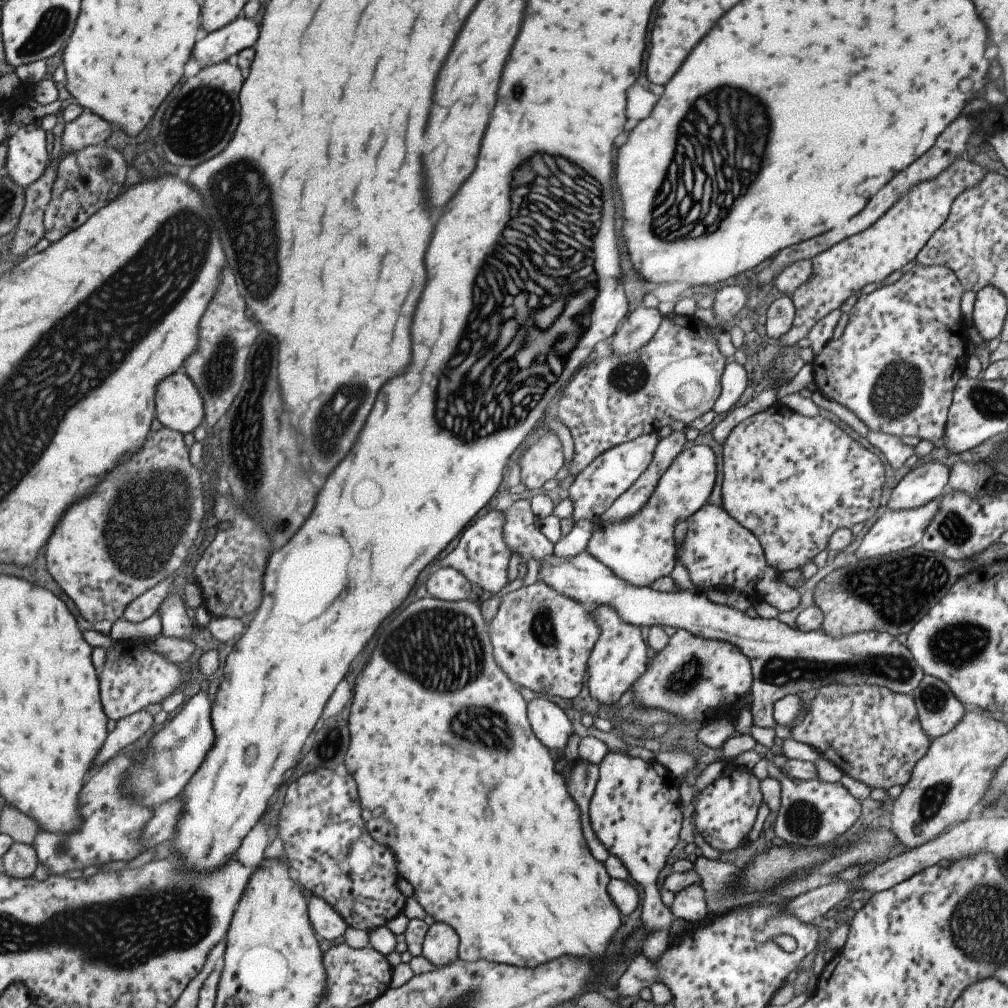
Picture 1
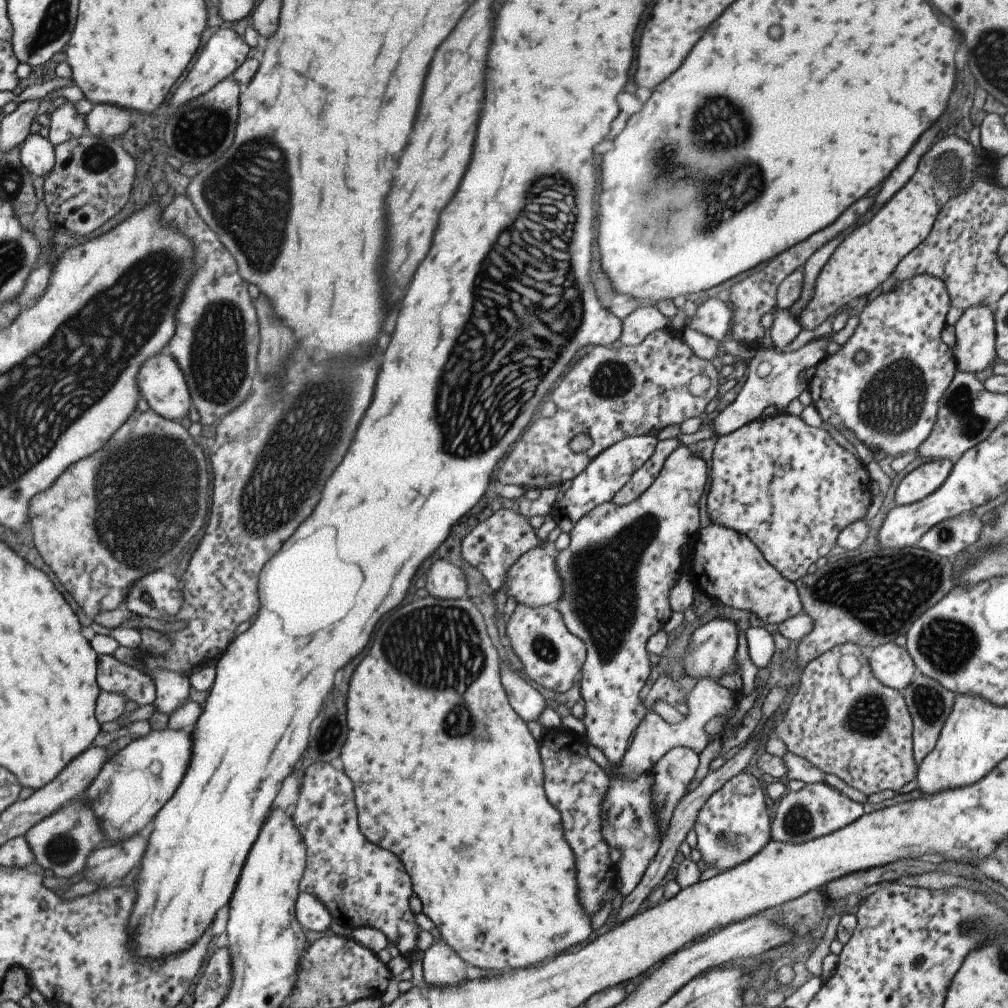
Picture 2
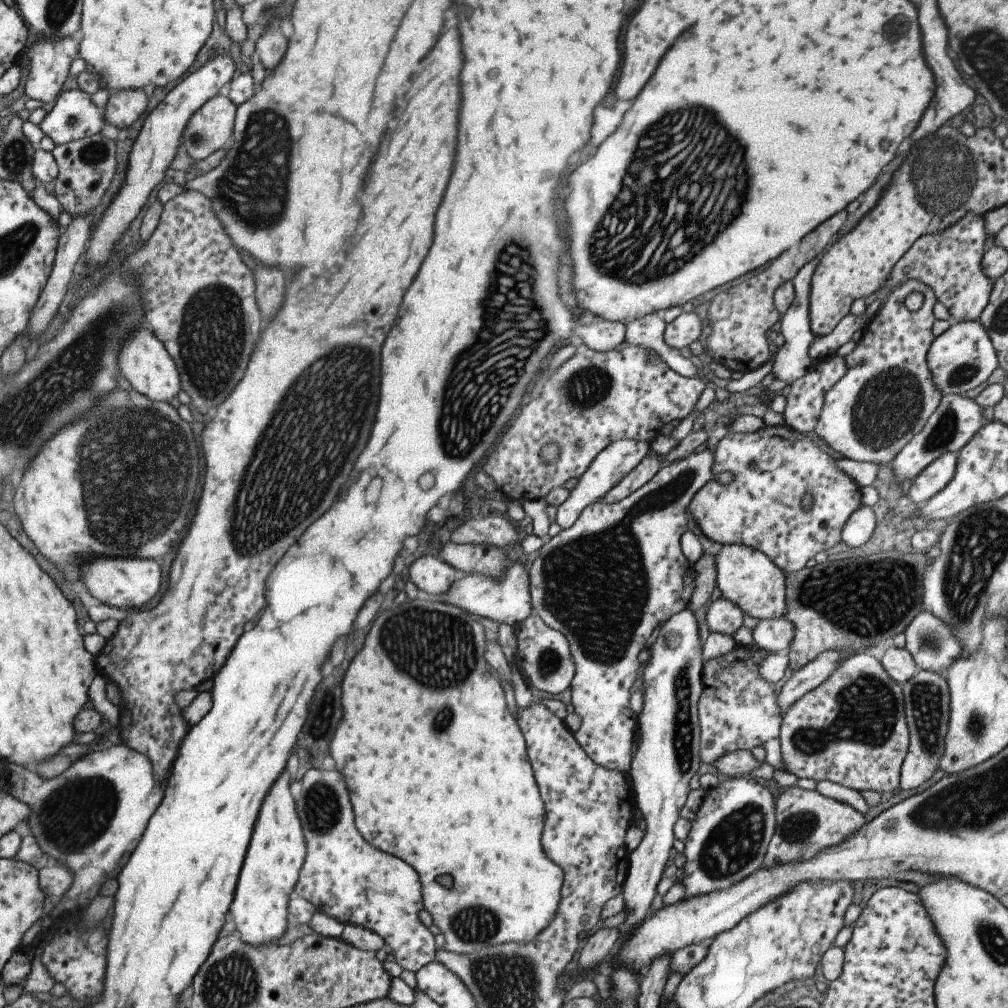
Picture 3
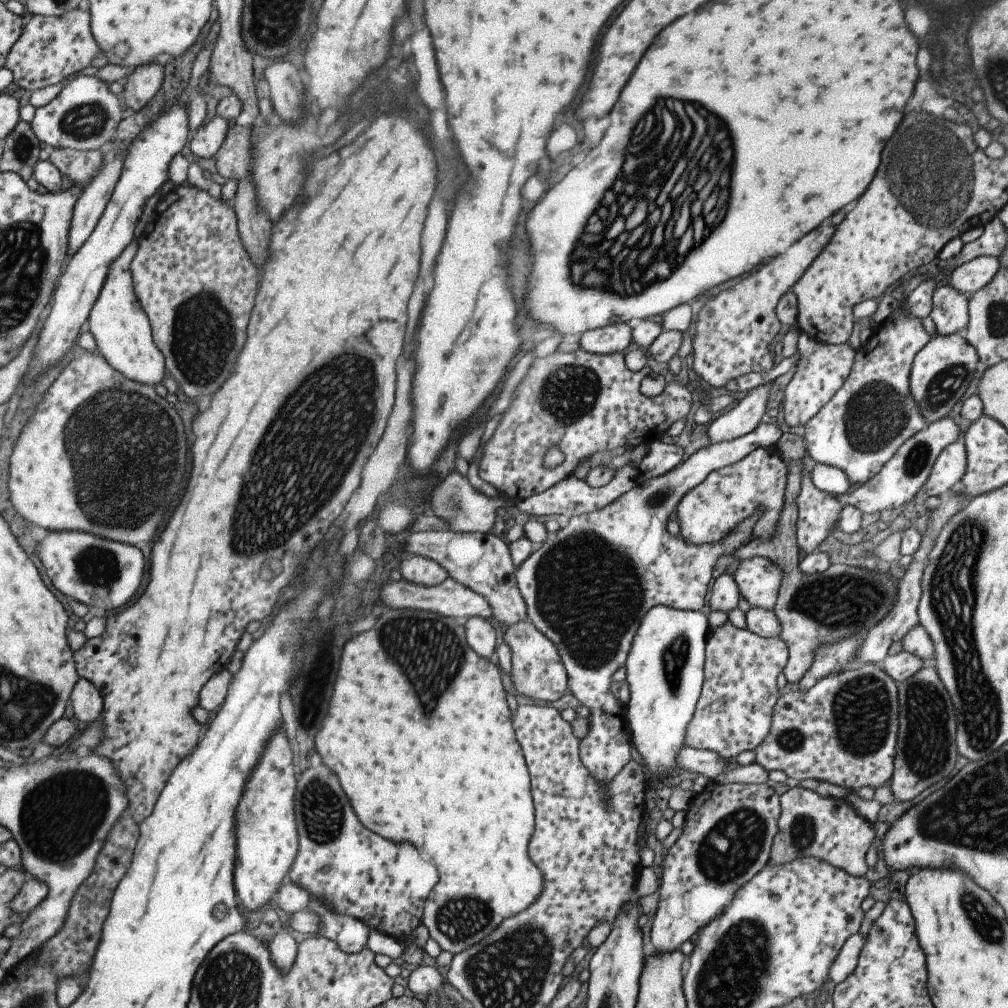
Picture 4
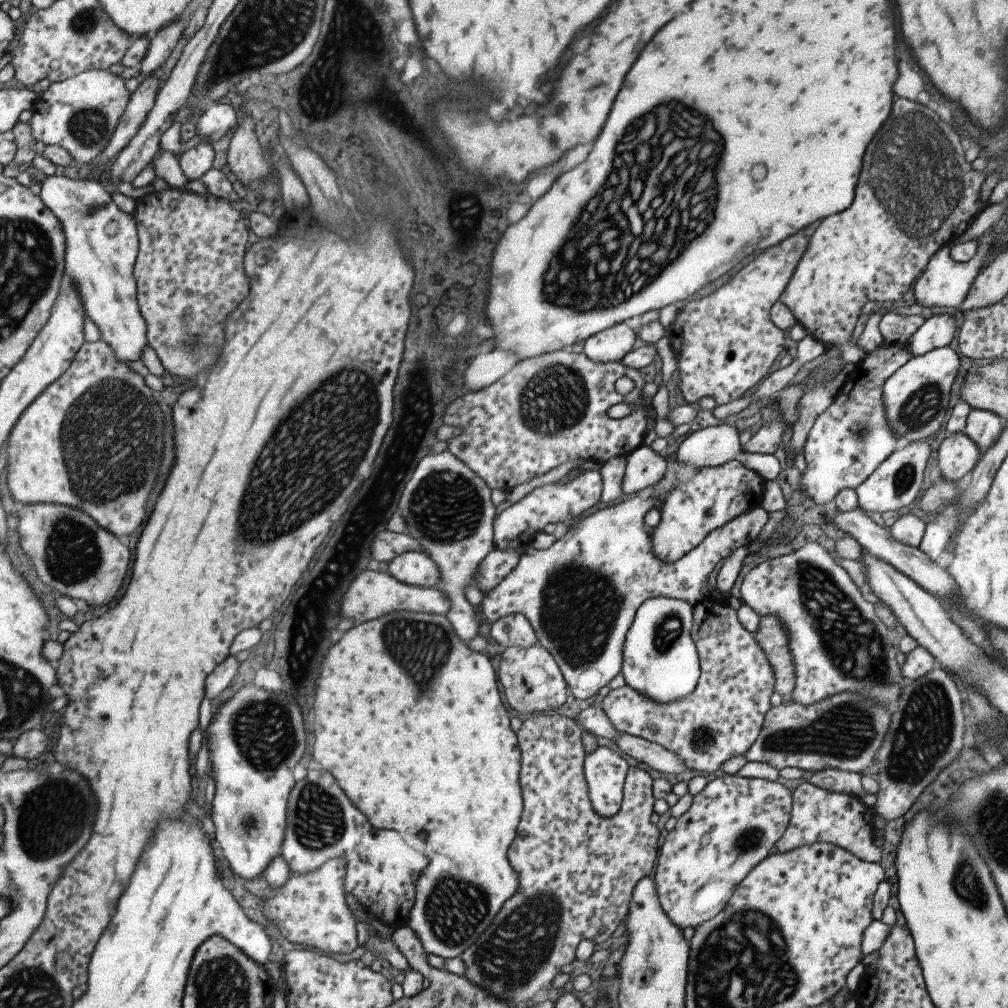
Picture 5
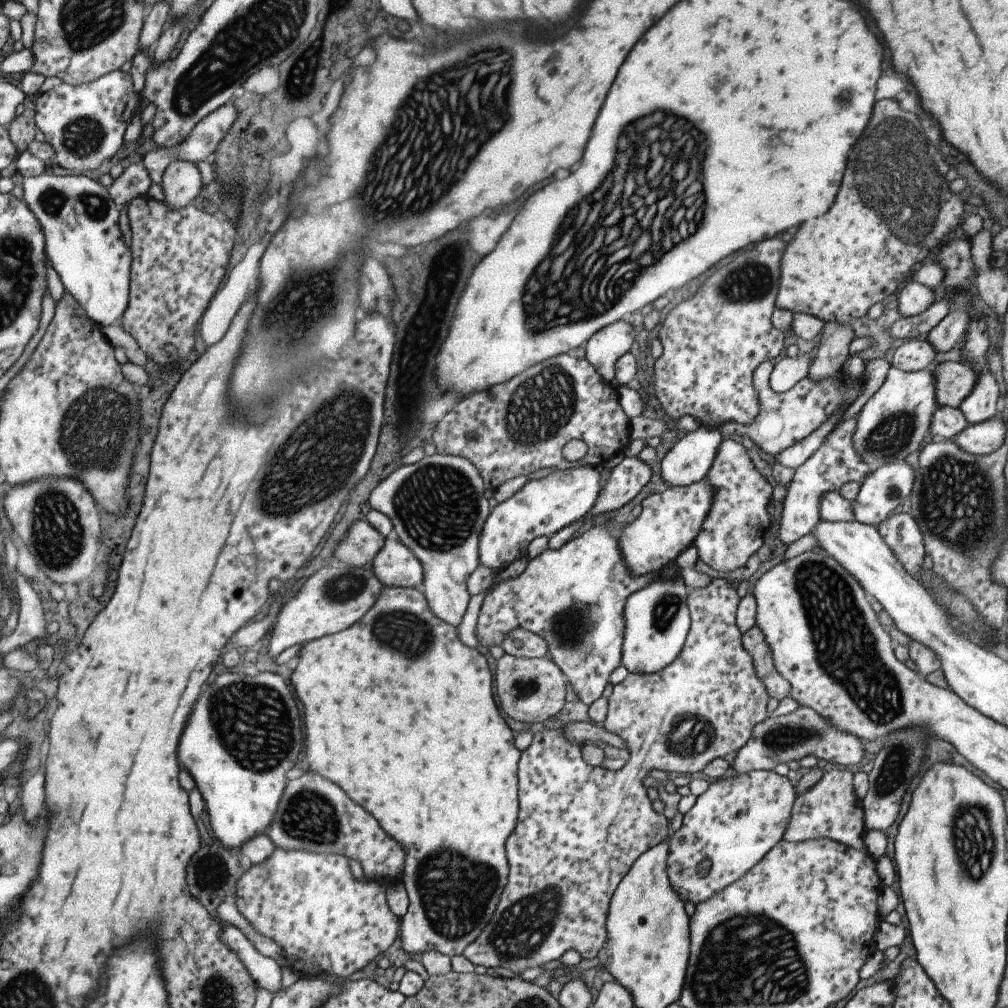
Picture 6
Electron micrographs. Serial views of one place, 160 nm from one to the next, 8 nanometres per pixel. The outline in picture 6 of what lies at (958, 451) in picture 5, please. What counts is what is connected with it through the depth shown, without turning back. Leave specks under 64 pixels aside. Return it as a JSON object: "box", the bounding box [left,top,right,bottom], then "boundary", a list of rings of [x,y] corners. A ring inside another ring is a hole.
{"box":[952,414,1004,455],"boundary":[[[997,414],[989,420],[968,424],[952,440],[962,451],[972,455],[986,455],[997,450],[1004,441],[1004,420]]]}

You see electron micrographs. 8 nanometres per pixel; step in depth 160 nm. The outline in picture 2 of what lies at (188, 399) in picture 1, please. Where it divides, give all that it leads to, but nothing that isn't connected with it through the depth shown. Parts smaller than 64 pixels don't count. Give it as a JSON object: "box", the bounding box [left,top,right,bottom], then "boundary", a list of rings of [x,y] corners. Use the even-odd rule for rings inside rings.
{"box":[137,346,191,421],"boundary":[[[167,346],[163,350],[159,356],[151,356],[151,360],[143,362],[137,388],[153,412],[170,421],[181,420],[191,405],[188,386]]]}

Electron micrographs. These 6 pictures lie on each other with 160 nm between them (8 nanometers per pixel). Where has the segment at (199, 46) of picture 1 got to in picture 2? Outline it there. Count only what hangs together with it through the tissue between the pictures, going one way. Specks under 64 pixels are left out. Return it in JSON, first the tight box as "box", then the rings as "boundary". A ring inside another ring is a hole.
{"box":[169,29,249,110],"boundary":[[[231,29],[212,30],[212,34],[203,46],[200,55],[197,54],[197,58],[195,58],[195,62],[191,66],[191,72],[187,72],[185,80],[181,80],[179,86],[175,88],[175,92],[169,100],[169,108],[171,110],[176,109],[177,106],[201,96],[219,81],[227,78],[247,58],[247,50],[249,50],[249,47],[235,31]]]}

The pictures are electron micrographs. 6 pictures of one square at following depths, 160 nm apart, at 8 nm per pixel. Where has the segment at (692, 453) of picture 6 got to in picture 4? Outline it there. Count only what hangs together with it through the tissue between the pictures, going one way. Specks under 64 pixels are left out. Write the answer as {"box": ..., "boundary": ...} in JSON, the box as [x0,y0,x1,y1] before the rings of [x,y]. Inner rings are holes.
{"box":[707,384,769,444],"boundary":[[[769,384],[751,389],[751,393],[738,404],[713,420],[707,428],[710,444],[730,441],[751,432],[760,422],[765,412]]]}

